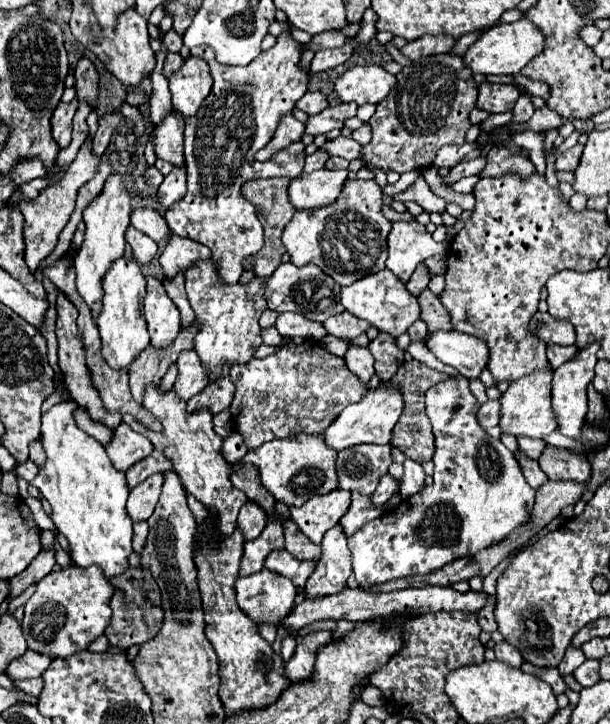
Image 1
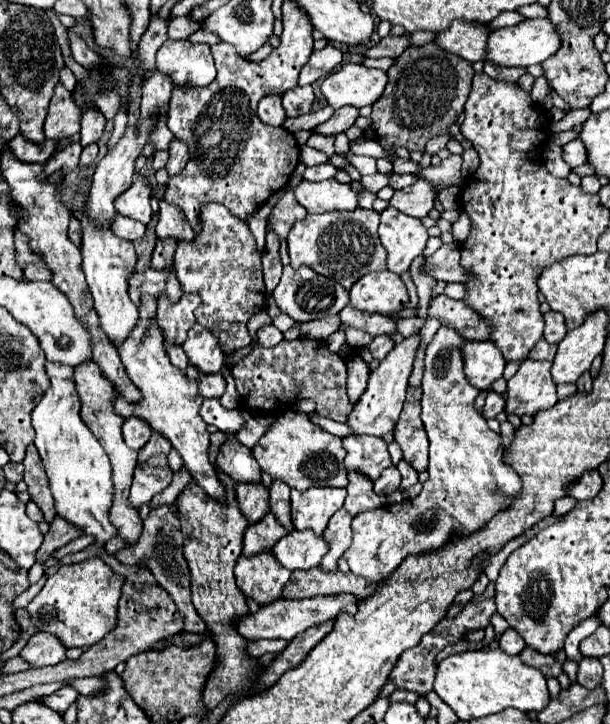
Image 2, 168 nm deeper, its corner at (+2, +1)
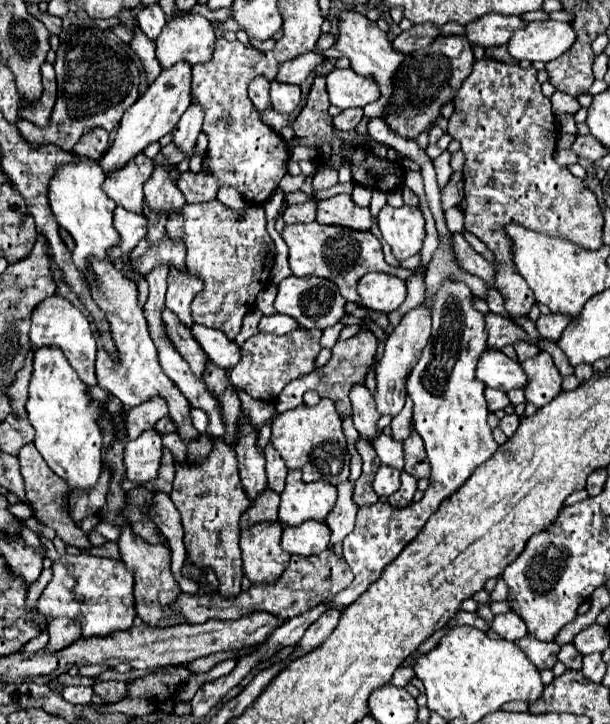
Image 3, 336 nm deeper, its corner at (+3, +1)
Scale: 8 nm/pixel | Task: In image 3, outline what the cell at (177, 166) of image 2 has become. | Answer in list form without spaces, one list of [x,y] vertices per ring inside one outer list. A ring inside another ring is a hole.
[[[192,104],[182,114],[182,120],[170,132],[172,134],[172,142],[178,146],[180,152],[184,152],[186,158],[192,156],[192,150],[196,146],[196,138],[202,132],[202,120],[204,120],[202,108],[196,106],[196,104]]]

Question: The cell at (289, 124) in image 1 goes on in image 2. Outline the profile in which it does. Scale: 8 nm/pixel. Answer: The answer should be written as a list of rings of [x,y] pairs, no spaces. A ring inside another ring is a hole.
[[[277,94],[263,96],[257,106],[257,116],[263,124],[281,126],[285,122],[285,110],[281,106],[281,96],[277,96]]]

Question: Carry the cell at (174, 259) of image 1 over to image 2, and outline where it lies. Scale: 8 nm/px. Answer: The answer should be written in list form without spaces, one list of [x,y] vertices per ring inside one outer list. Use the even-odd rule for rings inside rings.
[[[163,198],[159,200],[159,220],[157,220],[155,230],[157,230],[159,238],[173,236],[177,240],[193,240],[193,236],[195,236],[185,214]]]

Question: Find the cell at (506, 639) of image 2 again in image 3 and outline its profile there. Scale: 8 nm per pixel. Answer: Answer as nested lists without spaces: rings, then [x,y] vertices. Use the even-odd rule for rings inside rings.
[[[506,612],[502,616],[496,616],[494,624],[492,624],[492,630],[508,642],[516,642],[516,640],[520,640],[528,634],[524,620],[516,612]]]

